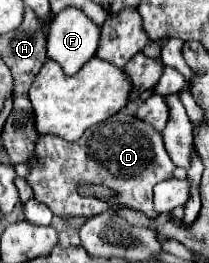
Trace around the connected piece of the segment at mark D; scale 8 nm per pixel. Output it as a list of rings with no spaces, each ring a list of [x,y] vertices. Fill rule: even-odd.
[[[125,109],[109,117],[107,121],[87,129],[75,143],[67,143],[57,137],[39,137],[35,153],[27,159],[27,165],[31,167],[31,171],[25,181],[33,187],[33,199],[45,203],[57,217],[93,217],[113,203],[123,203],[135,211],[145,213],[149,219],[157,219],[157,211],[151,203],[153,187],[159,181],[171,179],[175,169],[171,157],[163,147],[161,133],[149,129],[149,125],[137,121],[133,113]],[[83,181],[111,187],[117,191],[117,197],[109,203],[99,203],[93,197],[81,197],[79,187]]]

